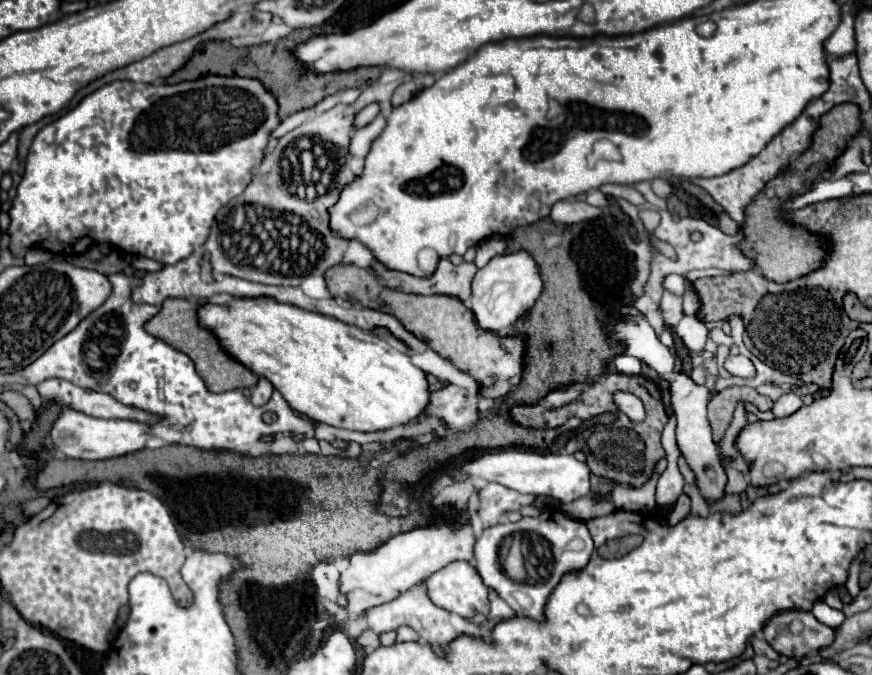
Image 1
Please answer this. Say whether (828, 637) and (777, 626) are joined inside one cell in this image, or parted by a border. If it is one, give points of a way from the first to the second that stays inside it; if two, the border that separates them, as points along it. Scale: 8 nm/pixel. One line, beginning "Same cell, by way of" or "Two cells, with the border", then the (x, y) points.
Same cell, by way of (827, 634), (806, 619), (794, 616)

